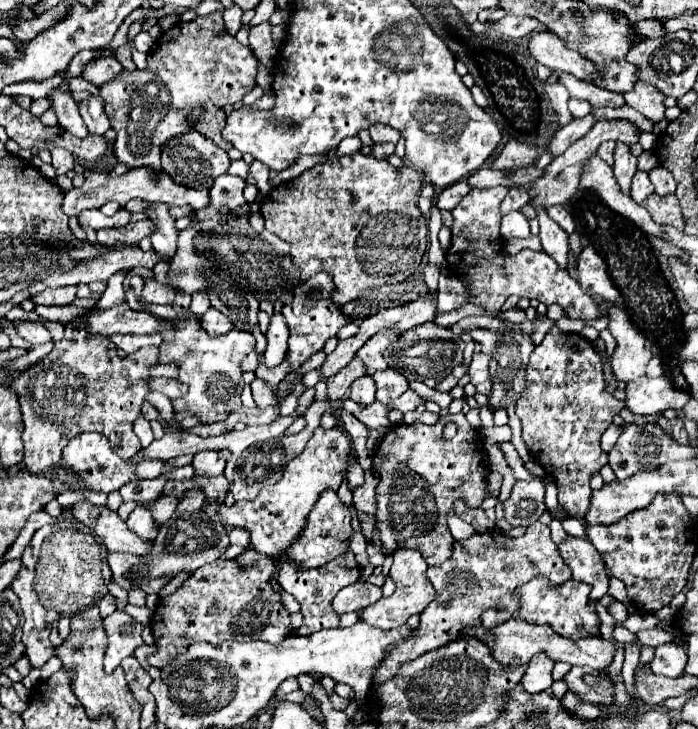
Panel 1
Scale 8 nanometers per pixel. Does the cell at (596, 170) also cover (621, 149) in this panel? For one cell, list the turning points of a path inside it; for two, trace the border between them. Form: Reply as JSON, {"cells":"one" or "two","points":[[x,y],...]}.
{"cells":"two","points":[[612,167],[614,178],[616,179],[616,182],[618,183],[620,190],[625,195],[631,195]]}

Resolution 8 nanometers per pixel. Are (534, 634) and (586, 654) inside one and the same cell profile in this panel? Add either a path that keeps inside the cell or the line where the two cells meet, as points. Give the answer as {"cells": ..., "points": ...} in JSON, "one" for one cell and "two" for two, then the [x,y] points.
{"cells":"one","points":[[561,647]]}

